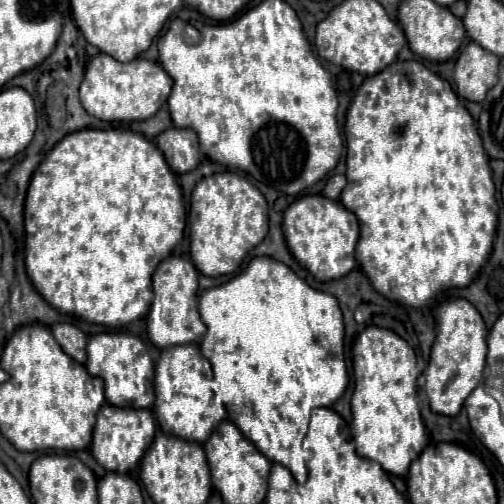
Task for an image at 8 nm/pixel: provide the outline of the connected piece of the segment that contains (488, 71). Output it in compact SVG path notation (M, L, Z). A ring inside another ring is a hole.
M470 42L456 60L454 82L462 98L470 102L482 102L486 92L498 82L498 62L496 54Z

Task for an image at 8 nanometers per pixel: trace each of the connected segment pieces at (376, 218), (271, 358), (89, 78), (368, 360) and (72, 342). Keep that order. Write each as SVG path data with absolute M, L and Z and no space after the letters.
M406 62L406 64L396 64L390 66L386 70L382 70L376 76L366 78L366 82L358 88L350 110L346 114L346 124L344 124L344 136L346 136L346 178L348 184L342 192L342 206L350 212L356 214L358 224L360 224L360 240L356 246L356 260L362 268L362 272L368 276L368 280L372 282L372 286L386 296L388 300L400 302L404 306L412 306L418 310L424 308L432 308L436 304L436 298L450 288L466 288L474 276L478 274L478 270L482 268L482 264L486 262L486 258L492 252L492 242L496 236L496 222L498 222L498 204L494 198L494 182L492 182L492 170L488 164L488 158L484 154L482 148L482 140L480 134L474 126L472 116L468 114L468 110L458 102L458 96L454 94L454 90L450 88L450 84L446 86L446 82L438 76L438 74L430 74L428 68L416 64L416 62Z
M254 258L246 272L236 274L218 288L202 292L198 310L208 328L204 334L204 358L210 360L216 382L224 386L222 394L228 418L270 462L286 466L298 484L306 482L308 452L302 450L302 440L308 430L310 412L316 404L334 404L348 386L344 324L336 298L310 288L282 262Z
M98 54L88 62L82 86L80 100L84 110L106 122L130 122L130 120L146 120L168 100L172 90L170 76L162 70L158 62L150 62L146 58L134 58L130 62L118 62L108 54Z
M370 326L354 344L354 394L350 434L362 458L378 462L394 476L406 476L410 464L428 444L428 434L418 408L418 364L412 348L392 330Z
M54 324L50 330L52 330L56 342L62 346L62 350L66 350L66 354L70 354L80 364L86 362L88 338L80 328L76 328L74 324Z

